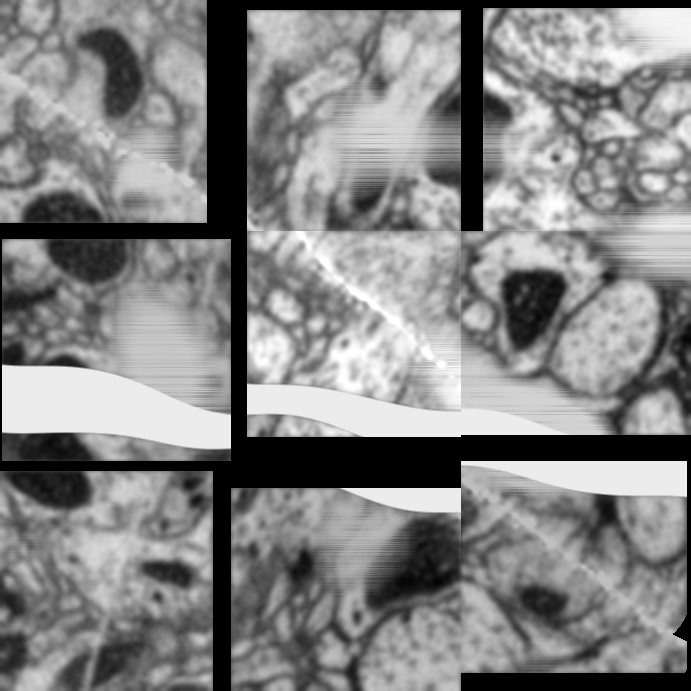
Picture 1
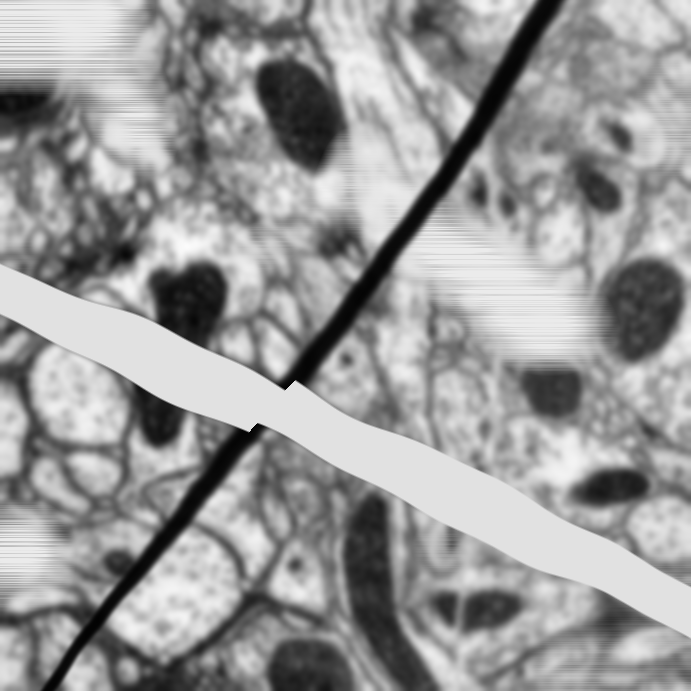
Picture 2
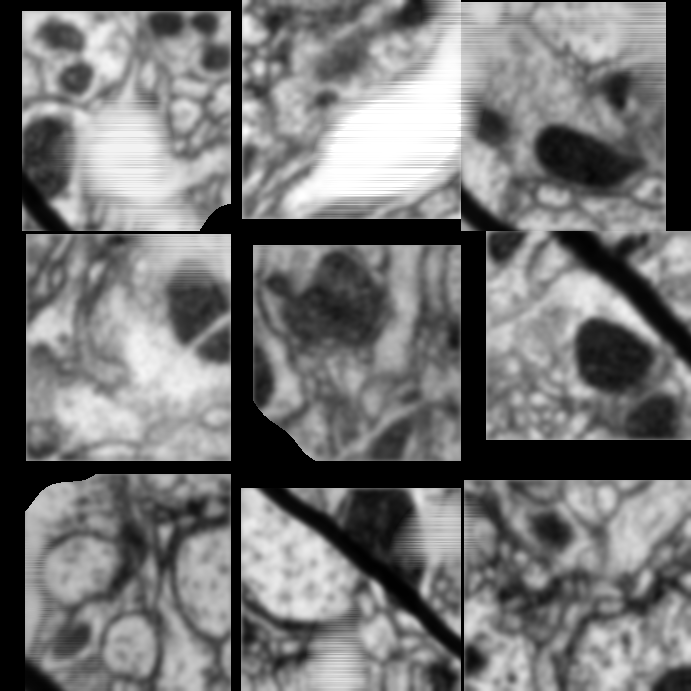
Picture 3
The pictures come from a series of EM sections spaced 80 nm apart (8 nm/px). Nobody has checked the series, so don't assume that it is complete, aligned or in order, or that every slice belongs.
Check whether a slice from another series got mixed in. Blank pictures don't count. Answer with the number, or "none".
none

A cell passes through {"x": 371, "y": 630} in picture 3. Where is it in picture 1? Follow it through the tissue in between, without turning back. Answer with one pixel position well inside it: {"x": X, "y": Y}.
{"x": 330, "y": 650}

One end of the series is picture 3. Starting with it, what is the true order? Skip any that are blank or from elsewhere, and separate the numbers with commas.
3, 1, 2

